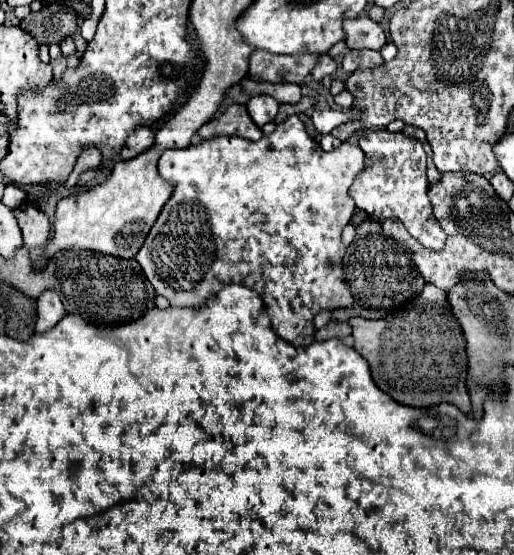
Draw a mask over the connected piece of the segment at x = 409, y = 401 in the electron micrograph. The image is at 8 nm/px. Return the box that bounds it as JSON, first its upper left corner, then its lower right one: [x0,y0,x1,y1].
[349,283,471,415]

